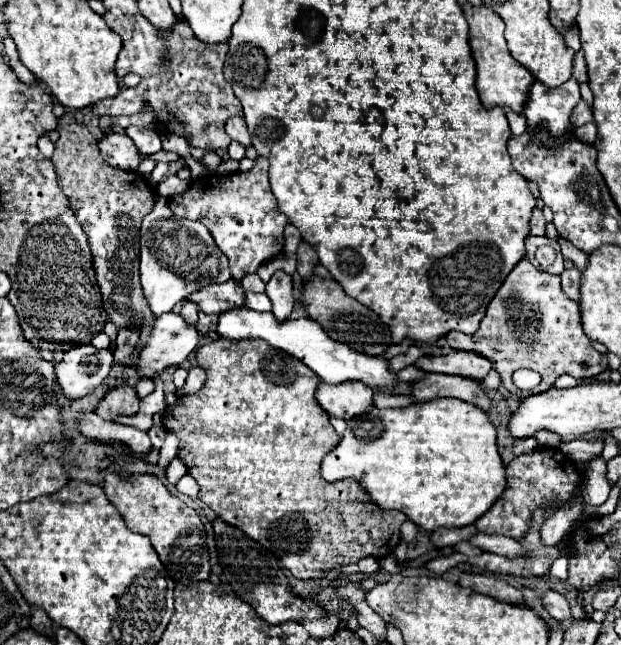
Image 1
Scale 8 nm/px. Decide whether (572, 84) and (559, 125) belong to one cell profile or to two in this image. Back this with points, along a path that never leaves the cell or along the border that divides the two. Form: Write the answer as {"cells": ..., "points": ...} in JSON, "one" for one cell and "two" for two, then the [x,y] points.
{"cells":"one","points":[[575,98],[559,124]]}

